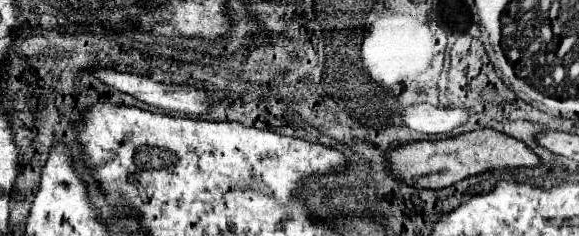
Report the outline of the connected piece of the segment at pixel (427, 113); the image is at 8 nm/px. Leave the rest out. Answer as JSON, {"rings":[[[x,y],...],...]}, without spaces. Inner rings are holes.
{"rings":[[[414,104],[402,112],[402,120],[406,122],[406,126],[426,136],[446,134],[458,128],[468,116],[470,114],[464,108],[440,108],[432,104]]]}

